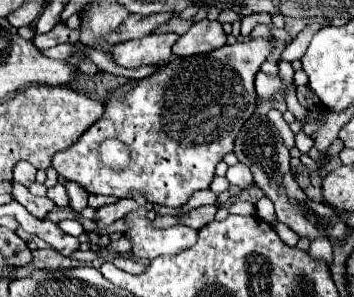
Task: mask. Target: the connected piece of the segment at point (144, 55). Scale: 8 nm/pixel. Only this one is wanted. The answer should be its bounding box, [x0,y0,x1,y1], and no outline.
[116,34,180,68]

